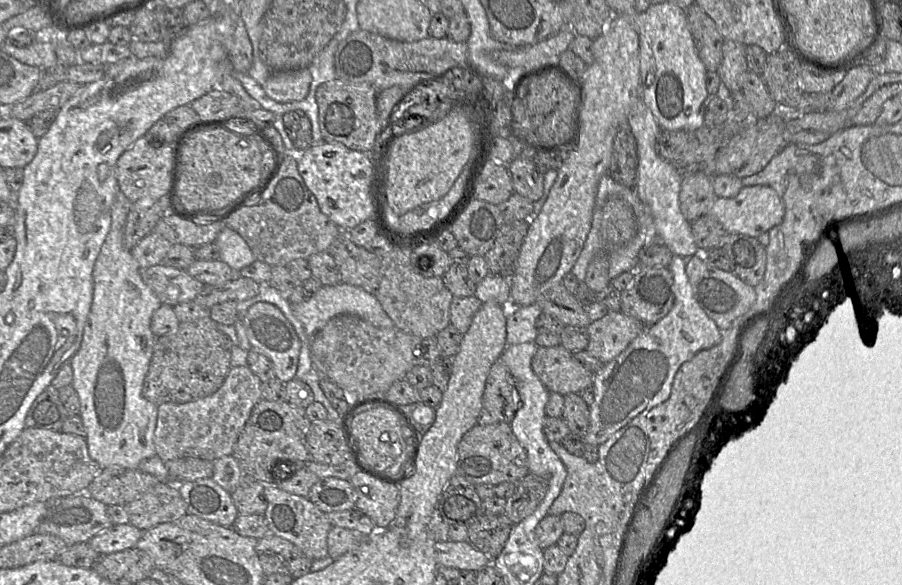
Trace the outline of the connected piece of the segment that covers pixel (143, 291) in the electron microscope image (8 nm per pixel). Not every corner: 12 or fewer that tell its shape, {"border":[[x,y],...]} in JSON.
{"border":[[121,191],[70,360],[90,457],[156,455],[142,395],[162,305],[123,245]]}

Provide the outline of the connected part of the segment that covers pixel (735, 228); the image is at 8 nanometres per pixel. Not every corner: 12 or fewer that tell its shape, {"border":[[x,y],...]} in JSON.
{"border":[[770,186],[716,198],[708,214],[728,233],[758,237],[782,222]]}

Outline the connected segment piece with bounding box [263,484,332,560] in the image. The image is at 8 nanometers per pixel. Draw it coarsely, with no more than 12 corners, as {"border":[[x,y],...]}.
{"border":[[265,485],[269,534],[311,560],[332,527],[307,497]]}

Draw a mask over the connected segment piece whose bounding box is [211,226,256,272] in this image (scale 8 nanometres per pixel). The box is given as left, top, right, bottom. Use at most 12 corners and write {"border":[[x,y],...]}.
{"border":[[228,227],[215,244],[219,260],[235,272],[256,259],[243,238]]}

